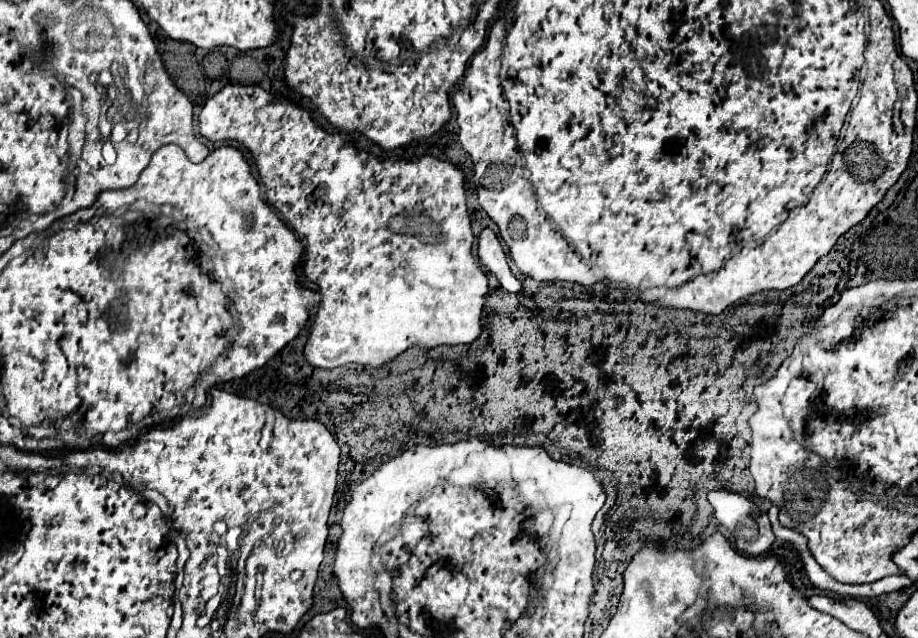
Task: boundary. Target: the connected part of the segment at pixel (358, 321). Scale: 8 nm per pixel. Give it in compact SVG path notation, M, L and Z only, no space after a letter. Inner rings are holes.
M226 85L222 91L218 91L214 97L206 101L206 105L200 111L200 135L208 141L238 141L242 143L254 157L258 175L266 187L268 201L286 217L290 227L296 231L296 235L304 241L306 247L306 259L304 259L304 271L310 281L318 285L320 293L320 305L318 313L308 337L308 343L304 347L306 361L314 367L340 367L346 363L360 363L370 367L380 367L388 361L392 361L396 355L406 351L412 345L422 347L438 347L438 345L460 345L460 343L472 343L480 331L480 311L484 305L484 295L488 293L488 279L484 269L474 261L472 255L472 229L470 229L470 215L466 211L466 189L464 189L464 177L462 173L450 165L448 161L440 161L436 157L422 157L416 161L402 161L402 159L386 159L380 161L364 151L354 149L350 143L346 143L338 133L326 133L320 129L308 111L302 107L292 105L286 99L278 99L256 85ZM324 185L326 195L320 199L312 199L312 191Z

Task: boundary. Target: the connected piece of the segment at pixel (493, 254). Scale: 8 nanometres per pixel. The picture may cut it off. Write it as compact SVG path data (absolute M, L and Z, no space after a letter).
M484 227L482 233L478 235L478 257L482 261L482 265L494 273L500 281L500 285L510 291L510 293L516 293L522 289L522 283L514 277L514 273L510 271L510 265L508 265L508 255L504 253L496 233L490 229L490 227Z

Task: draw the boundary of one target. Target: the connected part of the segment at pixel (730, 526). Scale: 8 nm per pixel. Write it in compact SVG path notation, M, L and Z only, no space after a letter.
M712 491L708 493L708 501L714 507L714 517L718 519L718 523L728 529L730 539L734 543L734 547L748 557L760 557L762 553L766 553L770 549L770 545L774 543L774 533L770 529L770 521L768 515L762 515L760 509L746 497L732 493L732 491Z

